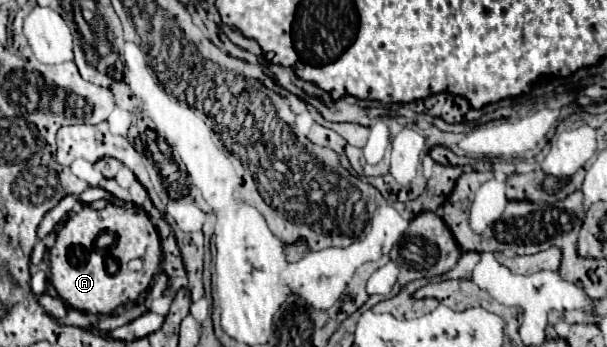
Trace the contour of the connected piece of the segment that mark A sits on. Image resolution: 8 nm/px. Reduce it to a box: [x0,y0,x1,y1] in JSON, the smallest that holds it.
[50,203,160,315]

